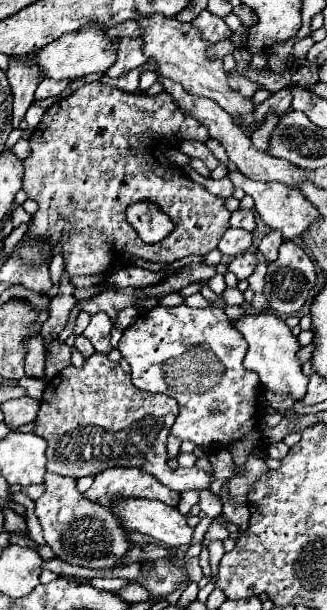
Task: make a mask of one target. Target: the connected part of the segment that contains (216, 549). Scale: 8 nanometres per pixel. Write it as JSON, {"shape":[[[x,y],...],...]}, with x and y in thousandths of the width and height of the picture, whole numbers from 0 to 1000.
{"shape":[[[648,887],[648,890],[636,893],[636,903],[642,903],[642,933],[648,933],[648,946],[654,946],[661,936],[667,936],[667,923],[673,923],[673,916],[679,916],[679,910],[685,910],[685,893],[679,893],[679,887]]]}

